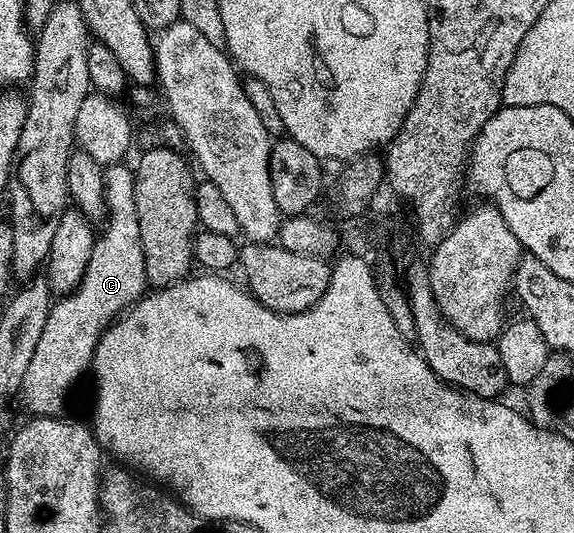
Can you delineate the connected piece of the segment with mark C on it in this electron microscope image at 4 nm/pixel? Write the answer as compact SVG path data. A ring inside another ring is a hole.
M125 162L109 164L104 170L104 181L106 182L106 214L104 224L106 228L101 228L100 234L95 238L94 248L92 249L92 258L88 261L88 269L84 269L84 277L80 281L78 288L71 295L63 295L51 306L48 313L48 321L44 321L44 333L40 333L40 342L36 345L36 353L32 353L32 362L28 364L28 373L24 373L20 399L26 402L26 407L35 416L41 417L47 413L53 412L53 407L58 407L74 391L74 386L82 379L82 374L91 370L94 361L94 350L98 348L98 343L102 339L102 332L118 318L119 315L130 310L143 295L147 294L148 284L146 282L146 266L144 265L144 245L140 245L140 221L136 217L136 185L134 184L135 168L126 167Z

